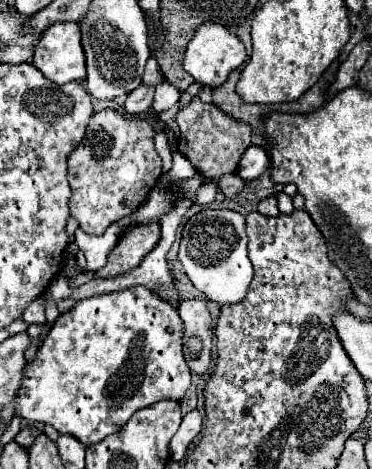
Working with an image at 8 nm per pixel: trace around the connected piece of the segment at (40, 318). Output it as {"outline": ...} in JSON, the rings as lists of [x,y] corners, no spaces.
{"outline":[[[41,295],[41,297],[37,297],[37,301],[33,301],[33,303],[25,309],[25,313],[23,313],[23,321],[25,321],[27,325],[43,325],[43,321],[45,321],[43,301],[45,301],[45,297]]]}

